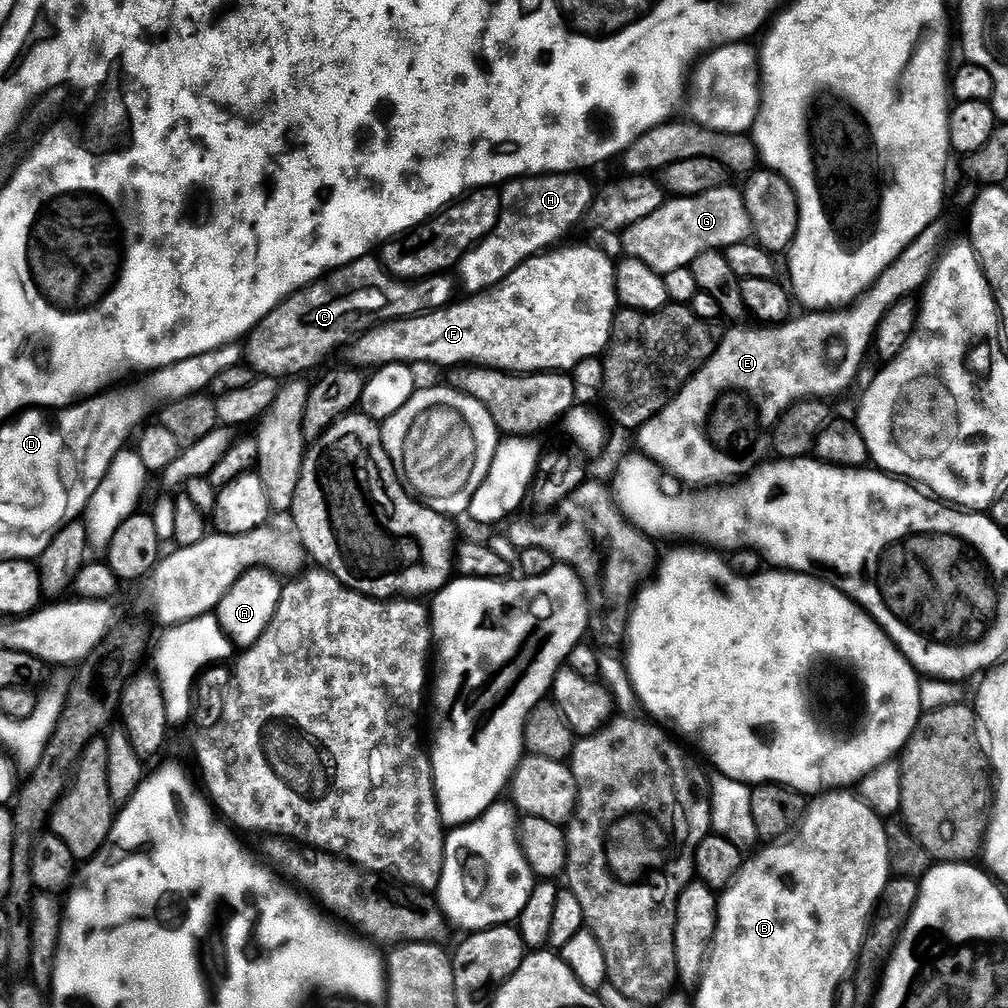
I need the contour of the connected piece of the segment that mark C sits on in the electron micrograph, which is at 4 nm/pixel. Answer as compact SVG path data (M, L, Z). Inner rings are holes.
M369 254L358 258L346 266L327 273L316 283L308 285L307 288L293 292L267 318L261 320L252 329L246 340L247 367L261 377L299 377L304 374L300 372L310 371L342 340L346 339L345 341L347 341L353 334L362 334L381 322L404 320L407 316L420 316L423 312L433 312L439 308L447 308L454 300L450 277L451 275L448 274L437 274L427 279L417 279L415 282L409 282L407 279L397 279L393 276L375 255Z

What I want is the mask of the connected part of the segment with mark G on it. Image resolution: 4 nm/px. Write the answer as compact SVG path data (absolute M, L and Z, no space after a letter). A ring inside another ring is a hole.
M725 186L706 190L697 196L677 196L665 199L664 205L642 222L624 229L622 239L629 257L642 260L661 274L692 265L698 254L725 250L753 235L750 214L739 187Z

